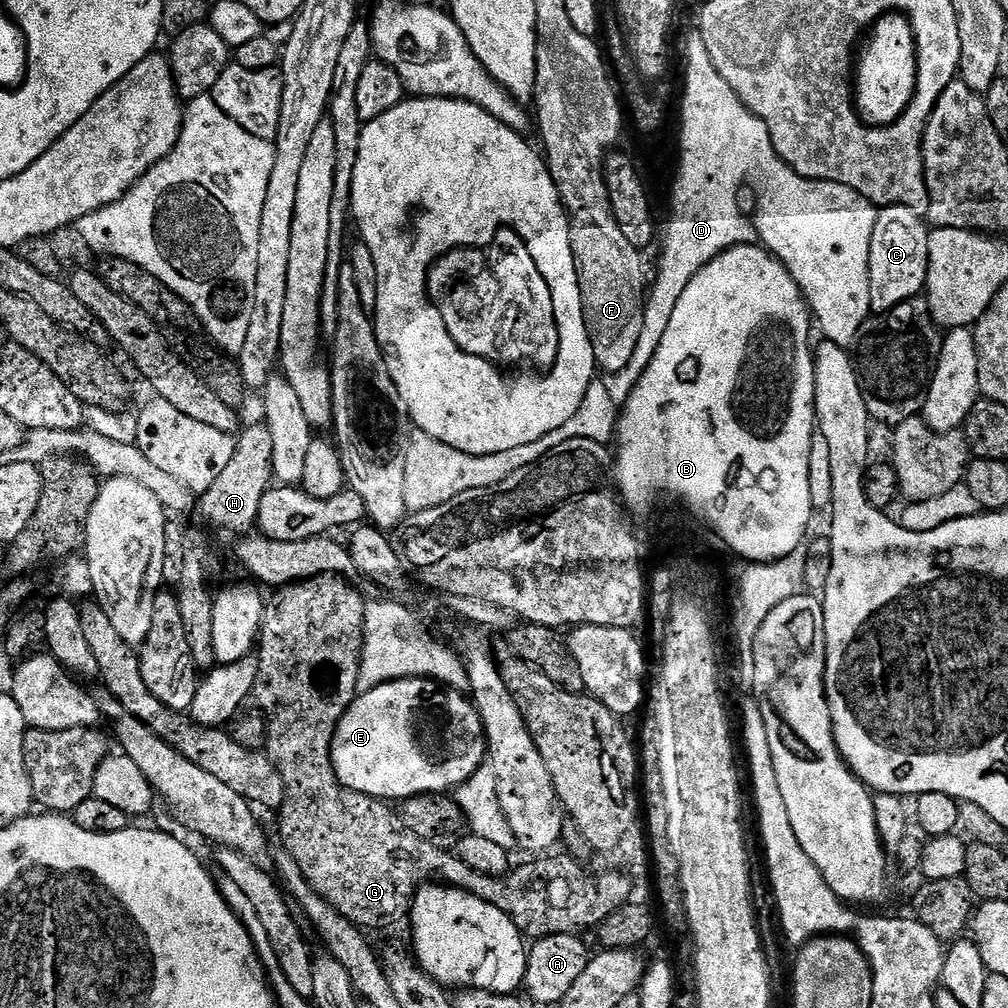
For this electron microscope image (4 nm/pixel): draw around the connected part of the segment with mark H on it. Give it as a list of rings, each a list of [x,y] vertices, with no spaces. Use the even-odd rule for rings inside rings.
[[[264,422],[252,424],[235,437],[236,449],[231,461],[226,465],[218,480],[199,497],[200,512],[212,524],[225,528],[233,534],[248,534],[257,527],[258,506],[262,496],[273,487],[274,475],[271,458],[273,457],[273,439],[268,425]]]

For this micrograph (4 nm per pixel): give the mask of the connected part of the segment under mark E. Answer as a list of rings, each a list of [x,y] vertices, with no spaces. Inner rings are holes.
[[[405,676],[403,680],[391,680],[385,684],[379,684],[376,688],[361,691],[353,700],[352,705],[346,710],[344,717],[338,722],[336,733],[332,739],[332,765],[336,776],[342,784],[350,790],[361,792],[367,796],[374,796],[378,800],[403,802],[411,796],[430,796],[433,794],[448,794],[457,789],[461,784],[479,770],[486,760],[486,737],[484,735],[484,720],[480,717],[475,703],[465,693],[457,688],[445,687],[443,684],[423,676]]]

